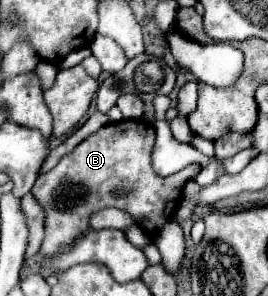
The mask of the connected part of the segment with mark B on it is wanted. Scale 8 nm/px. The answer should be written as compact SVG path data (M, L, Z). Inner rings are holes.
M142 120L106 124L80 142L70 154L62 156L50 172L38 176L32 196L44 210L46 236L40 248L42 256L50 258L72 246L76 238L90 228L90 216L110 206L128 212L148 234L156 234L174 216L184 184L200 172L200 166L190 164L172 176L158 176L152 170L154 138L154 126ZM114 190L122 196L114 196Z

